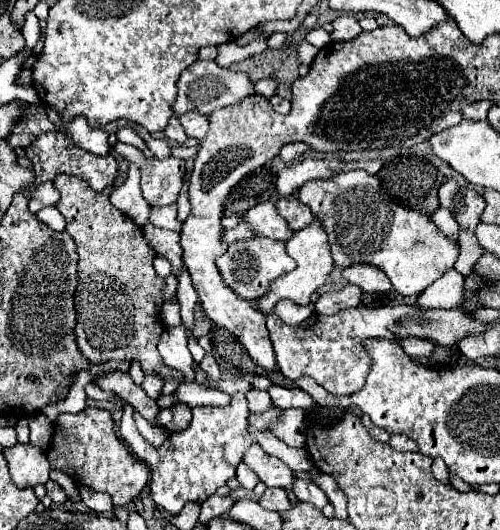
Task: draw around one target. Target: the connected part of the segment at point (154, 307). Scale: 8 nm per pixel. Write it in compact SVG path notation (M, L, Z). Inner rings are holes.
M58 175L54 185L62 193L58 211L66 219L66 231L78 245L78 285L74 293L76 307L76 345L92 363L110 359L140 361L146 373L184 381L182 373L168 369L156 349L164 331L160 323L164 279L154 273L154 249L144 241L142 229L130 219L118 219L118 209L110 205L110 191L94 193L86 181L72 175Z

